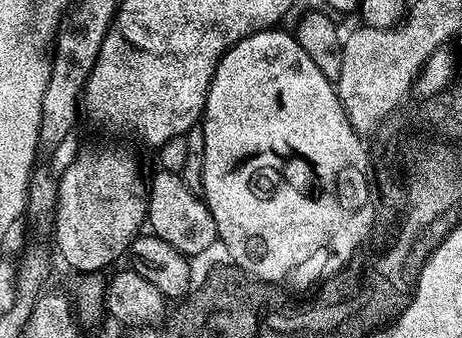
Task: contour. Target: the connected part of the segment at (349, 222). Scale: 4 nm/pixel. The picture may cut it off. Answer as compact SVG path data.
M282 29L260 31L239 40L230 47L217 63L213 80L207 93L207 101L200 124L205 134L205 156L203 157L203 198L209 207L211 217L215 217L217 236L224 236L223 243L230 260L241 258L241 263L249 267L249 271L257 271L257 275L265 275L265 279L289 279L289 283L309 283L309 279L317 279L325 275L325 271L334 271L337 263L342 263L345 255L353 251L353 243L365 235L365 223L369 223L369 207L365 179L361 179L361 171L365 171L365 163L371 157L363 144L362 136L357 134L337 96L335 83L319 71L314 61L299 45L296 34L289 35Z

